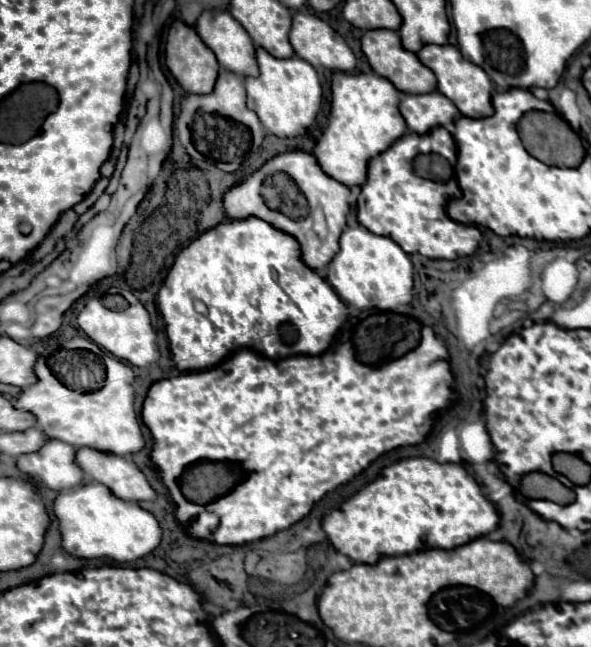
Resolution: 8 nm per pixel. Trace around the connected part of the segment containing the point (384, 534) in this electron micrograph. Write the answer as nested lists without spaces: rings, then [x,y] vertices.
[[[408,458],[400,460],[382,470],[382,474],[364,486],[352,500],[348,500],[340,510],[324,518],[324,530],[334,544],[334,548],[354,562],[374,564],[384,556],[400,556],[418,552],[424,548],[456,548],[468,544],[480,536],[486,536],[498,528],[500,514],[490,502],[480,484],[462,464],[440,464],[430,458]]]

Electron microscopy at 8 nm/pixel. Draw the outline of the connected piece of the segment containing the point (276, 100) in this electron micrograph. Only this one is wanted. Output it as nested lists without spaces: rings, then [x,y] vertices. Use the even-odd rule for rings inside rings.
[[[264,48],[256,50],[256,60],[260,66],[260,76],[244,78],[248,108],[252,108],[258,114],[262,126],[278,138],[294,138],[306,134],[322,106],[322,86],[316,70],[298,56],[280,60],[270,56]]]

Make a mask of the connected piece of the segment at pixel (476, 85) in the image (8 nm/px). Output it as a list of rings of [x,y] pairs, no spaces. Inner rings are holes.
[[[426,44],[420,52],[418,52],[418,58],[422,60],[422,64],[426,64],[438,78],[438,90],[448,96],[456,106],[458,110],[468,116],[468,118],[486,118],[486,116],[492,116],[494,112],[494,106],[492,106],[492,80],[488,78],[488,74],[468,62],[460,50],[452,44],[444,44],[444,46],[436,46],[436,44]]]

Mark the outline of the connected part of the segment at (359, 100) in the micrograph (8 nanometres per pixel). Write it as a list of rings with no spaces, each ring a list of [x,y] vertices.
[[[336,72],[332,76],[332,110],[328,126],[314,148],[322,170],[350,188],[362,186],[366,182],[368,162],[408,132],[398,104],[400,92],[386,78],[378,74]]]

